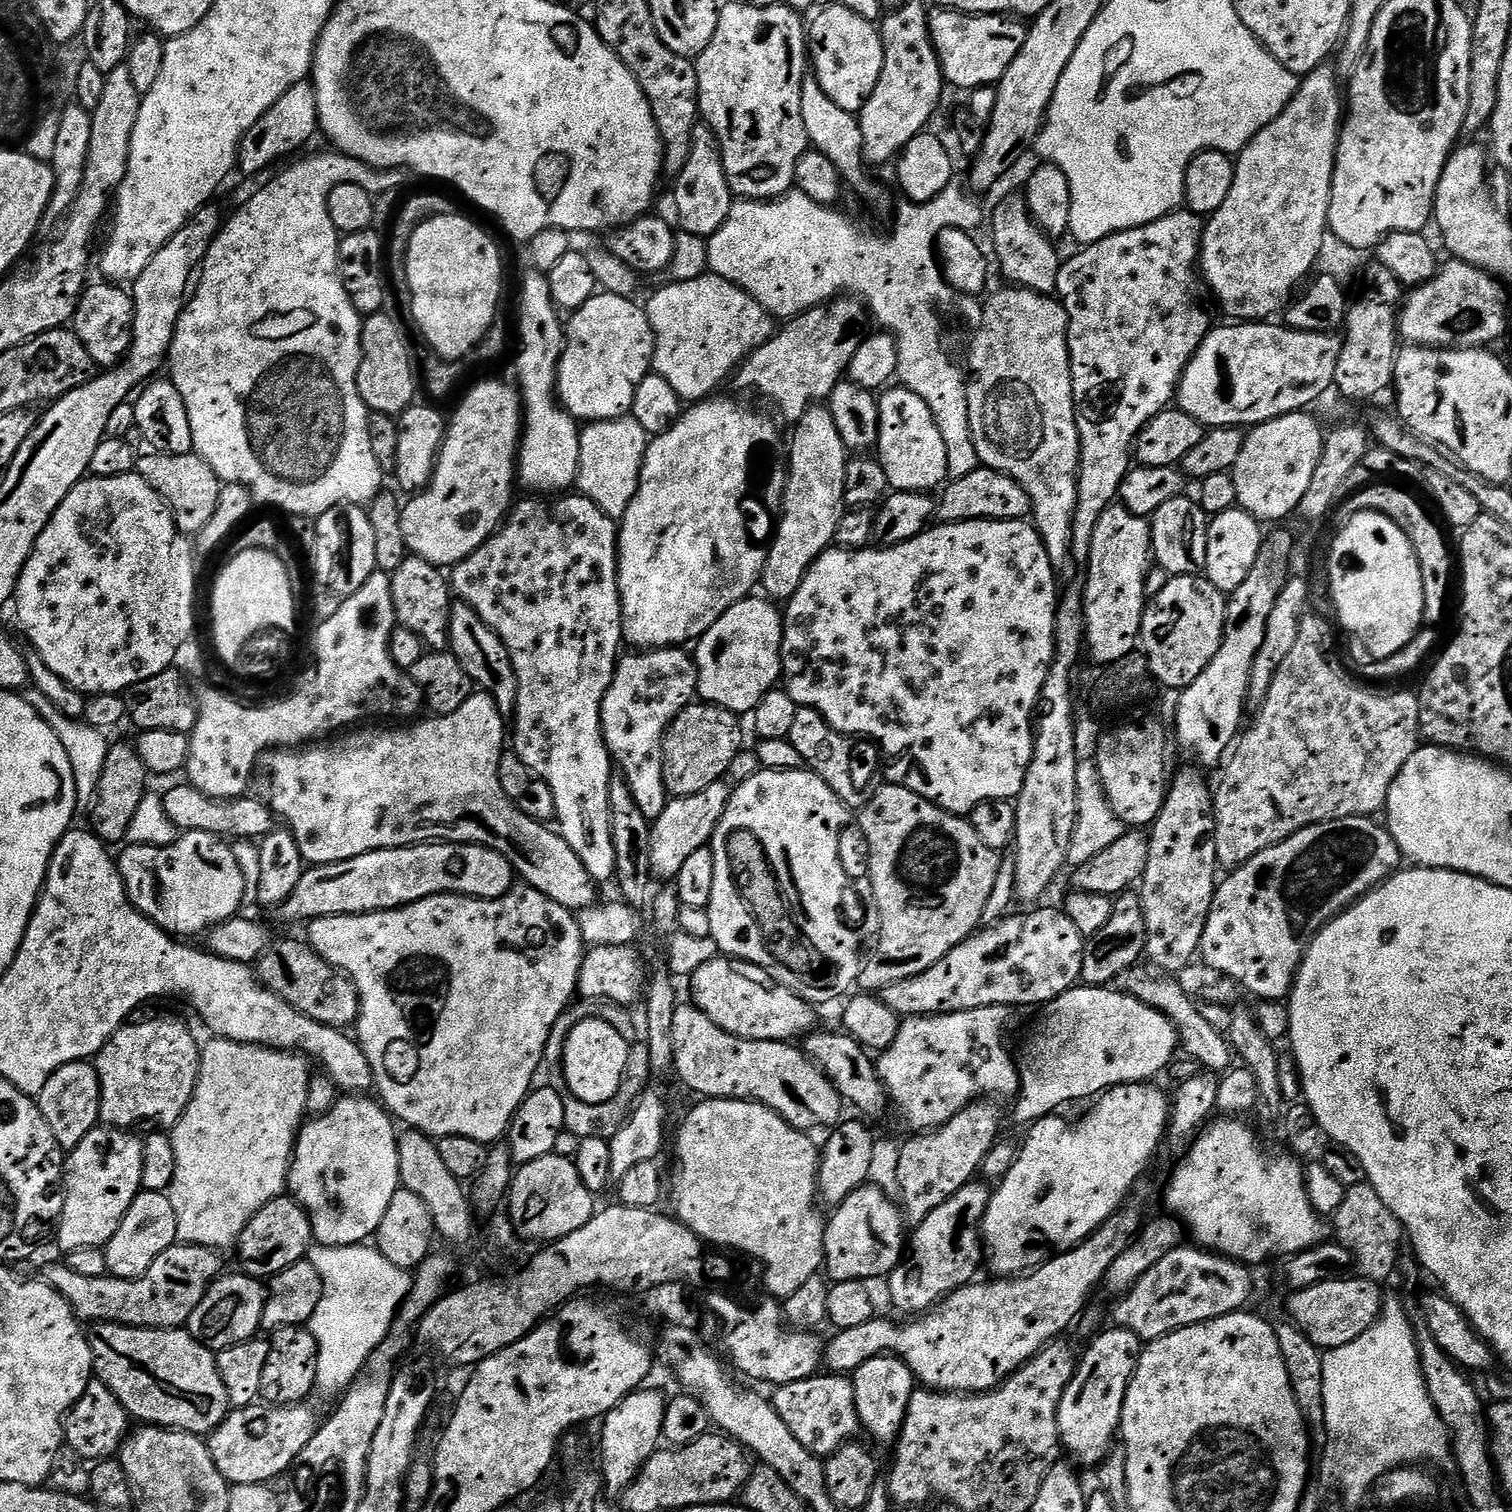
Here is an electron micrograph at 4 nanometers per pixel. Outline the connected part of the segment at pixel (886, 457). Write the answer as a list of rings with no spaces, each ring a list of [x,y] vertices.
[[[895,387],[881,391],[878,396],[880,436],[876,440],[876,448],[880,465],[888,479],[889,489],[931,493],[932,488],[939,489],[949,479],[946,442],[942,442],[942,434],[934,422],[934,414],[930,414],[930,406],[926,406],[914,390]]]

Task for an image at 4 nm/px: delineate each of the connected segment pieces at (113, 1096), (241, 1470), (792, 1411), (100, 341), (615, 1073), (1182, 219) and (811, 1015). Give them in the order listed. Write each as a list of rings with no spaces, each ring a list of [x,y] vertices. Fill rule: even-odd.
[[[156,1016],[153,1020],[142,1021],[141,1024],[132,1023],[133,1022],[124,1023],[104,1044],[103,1050],[95,1057],[96,1073],[100,1079],[100,1119],[107,1127],[119,1128],[121,1130],[136,1130],[139,1124],[152,1124],[148,1126],[156,1130],[171,1130],[175,1128],[176,1123],[183,1118],[186,1106],[190,1102],[190,1098],[196,1089],[196,1083],[200,1077],[201,1041],[196,1041],[195,1034],[176,1016]]]
[[[257,1402],[247,1404],[245,1408],[229,1411],[228,1416],[207,1437],[206,1443],[222,1478],[226,1478],[229,1485],[237,1484],[268,1484],[275,1476],[280,1476],[288,1467],[296,1464],[298,1454],[306,1450],[306,1442],[314,1438],[318,1427],[318,1419],[308,1409],[307,1403],[299,1404],[270,1404]]]
[[[817,1374],[789,1384],[781,1384],[771,1393],[772,1405],[778,1410],[782,1422],[790,1426],[790,1434],[811,1448],[815,1456],[827,1458],[849,1443],[862,1425],[854,1402],[854,1386],[844,1374]]]
[[[112,282],[104,284],[89,283],[80,296],[76,314],[71,327],[76,336],[86,346],[93,365],[107,370],[116,367],[128,355],[132,345],[132,327],[134,326],[134,306],[131,295],[123,287]]]
[[[580,1020],[570,1030],[570,1034],[564,1043],[564,1062],[562,1065],[562,1073],[564,1072],[564,1080],[568,1083],[567,1091],[571,1095],[578,1097],[582,1102],[590,1102],[591,1104],[601,1104],[602,1102],[610,1102],[610,1098],[621,1095],[622,1089],[625,1087],[624,1075],[628,1072],[628,1040],[629,1037],[617,1030],[614,1026],[610,1026],[608,1020]]]
[[[1177,210],[1161,220],[1143,224],[1137,228],[1127,228],[1121,232],[1110,234],[1098,242],[1081,247],[1077,256],[1063,261],[1058,270],[1058,282],[1055,295],[1058,297],[1068,315],[1068,353],[1070,354],[1070,370],[1072,371],[1072,397],[1076,411],[1076,425],[1080,435],[1080,469],[1076,471],[1076,511],[1072,513],[1072,559],[1076,562],[1087,561],[1092,545],[1094,526],[1105,509],[1113,507],[1119,497],[1120,487],[1128,473],[1130,461],[1134,456],[1134,443],[1145,427],[1160,412],[1173,403],[1178,392],[1180,375],[1188,364],[1188,359],[1196,352],[1201,341],[1210,331],[1208,316],[1196,305],[1196,280],[1198,284],[1197,264],[1200,258],[1200,237],[1204,234],[1201,217],[1191,210]]]
[[[720,954],[715,960],[698,966],[698,970],[690,977],[690,984],[692,984],[691,1003],[701,1008],[722,1030],[735,1036],[741,1036],[747,1040],[792,1042],[813,1031],[815,1024],[812,1023],[816,1020],[815,1010],[817,1009],[803,995],[793,992],[785,984],[777,984],[765,968],[759,968],[756,964],[748,964],[745,960]]]

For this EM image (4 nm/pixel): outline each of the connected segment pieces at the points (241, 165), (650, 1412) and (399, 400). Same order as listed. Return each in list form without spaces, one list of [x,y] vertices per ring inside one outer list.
[[[308,80],[298,82],[298,86],[290,86],[254,126],[242,138],[240,143],[240,155],[238,157],[238,168],[244,176],[253,176],[271,166],[276,166],[283,156],[299,150],[303,144],[312,140],[312,135],[317,135],[320,126],[320,115],[318,114],[318,98],[316,97],[316,86]]]
[[[648,1387],[637,1388],[602,1417],[604,1429],[600,1432],[600,1460],[604,1463],[602,1488],[605,1493],[623,1493],[632,1485],[642,1465],[661,1447],[669,1397],[663,1396],[656,1388]]]
[[[381,310],[374,316],[369,316],[363,321],[360,330],[360,365],[356,381],[358,382],[358,394],[364,399],[364,405],[372,412],[381,412],[387,416],[396,418],[401,412],[411,408],[416,396],[416,384],[418,388],[418,368],[412,365],[412,344],[404,333],[404,328],[392,316],[387,316],[387,311]]]

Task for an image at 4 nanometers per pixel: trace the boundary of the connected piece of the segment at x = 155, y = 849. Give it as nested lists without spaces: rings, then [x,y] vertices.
[[[184,832],[183,834],[177,835],[173,844],[161,844],[159,846],[154,844],[128,844],[125,847],[125,852],[121,856],[118,856],[118,867],[120,876],[123,878],[124,885],[128,891],[129,900],[135,904],[137,910],[143,916],[147,916],[149,920],[153,920],[159,928],[164,929],[169,934],[175,934],[180,938],[188,938],[184,936],[196,936],[199,932],[204,934],[215,928],[217,924],[225,924],[227,920],[233,919],[241,911],[240,903],[244,900],[244,868],[240,865],[239,858],[232,853],[232,848],[228,844],[231,843],[227,839],[215,836],[209,832]]]

